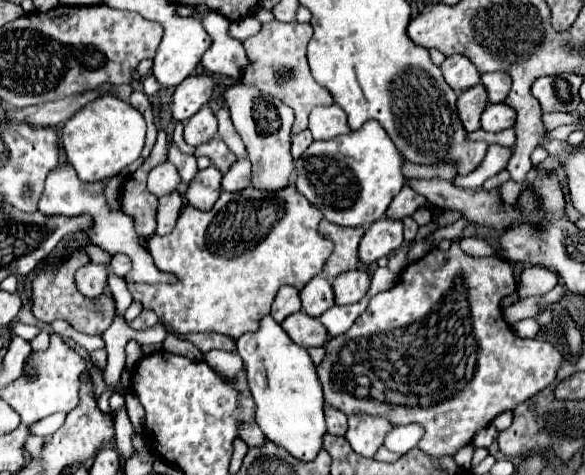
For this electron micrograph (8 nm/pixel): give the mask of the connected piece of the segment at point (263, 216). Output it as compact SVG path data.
M294 184L274 194L262 194L254 188L246 188L242 192L222 192L212 210L204 212L194 206L186 206L170 234L154 234L148 238L146 248L156 268L174 274L174 284L132 284L126 280L126 286L134 302L140 302L144 310L154 310L160 322L172 328L176 334L220 332L236 340L246 332L256 332L260 320L270 312L270 304L280 286L290 284L302 290L304 284L322 272L334 244L318 234L320 220L322 214L308 204L304 196L300 196Z

